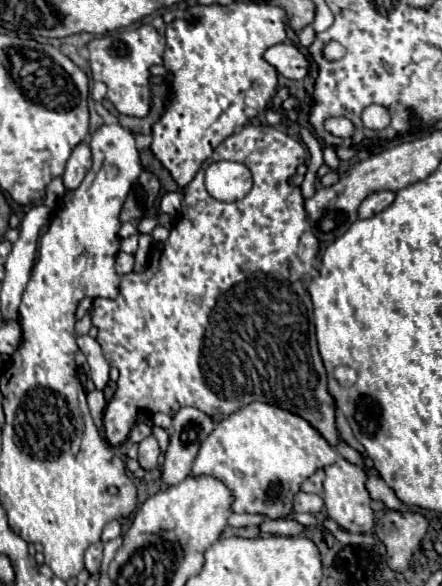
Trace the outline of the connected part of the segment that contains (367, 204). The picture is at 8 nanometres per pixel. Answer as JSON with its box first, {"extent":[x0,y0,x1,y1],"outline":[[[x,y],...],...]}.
{"extent":[358,191,394,219],"outline":[[[380,191],[380,193],[372,193],[368,195],[360,209],[358,209],[358,217],[360,219],[368,219],[368,217],[374,217],[376,213],[380,213],[382,209],[386,209],[390,203],[394,201],[394,193],[392,191]]]}

